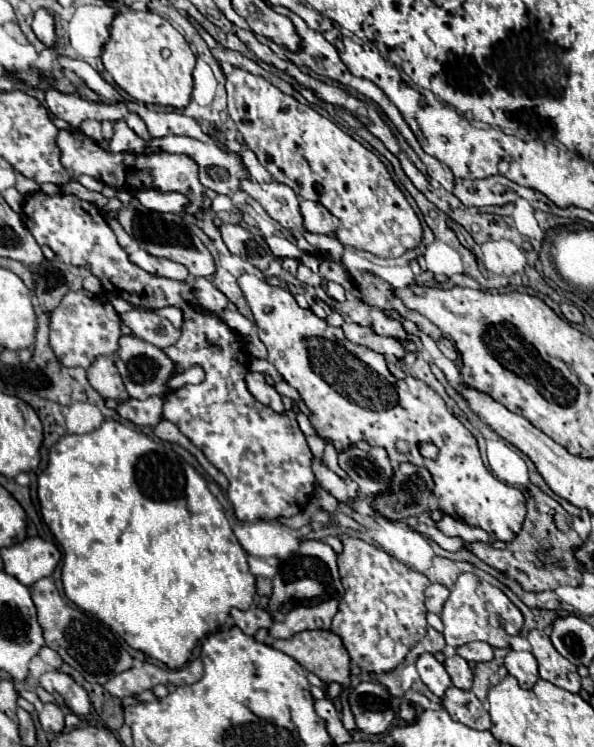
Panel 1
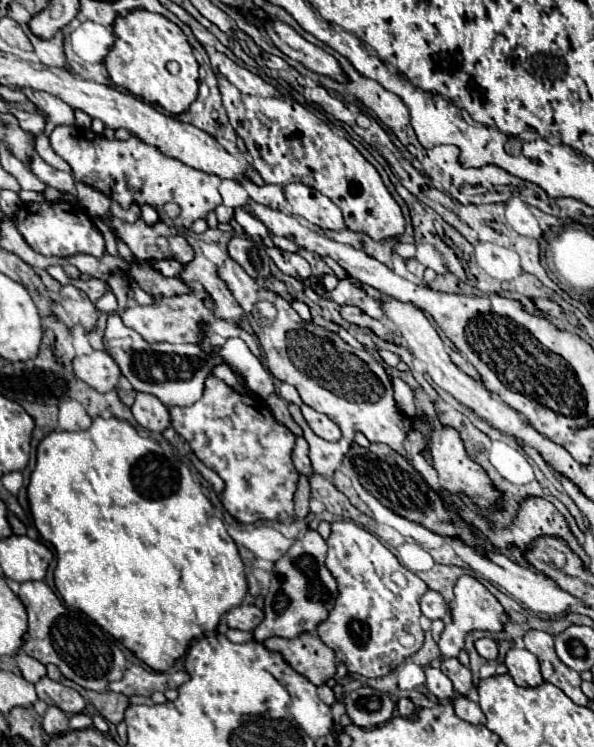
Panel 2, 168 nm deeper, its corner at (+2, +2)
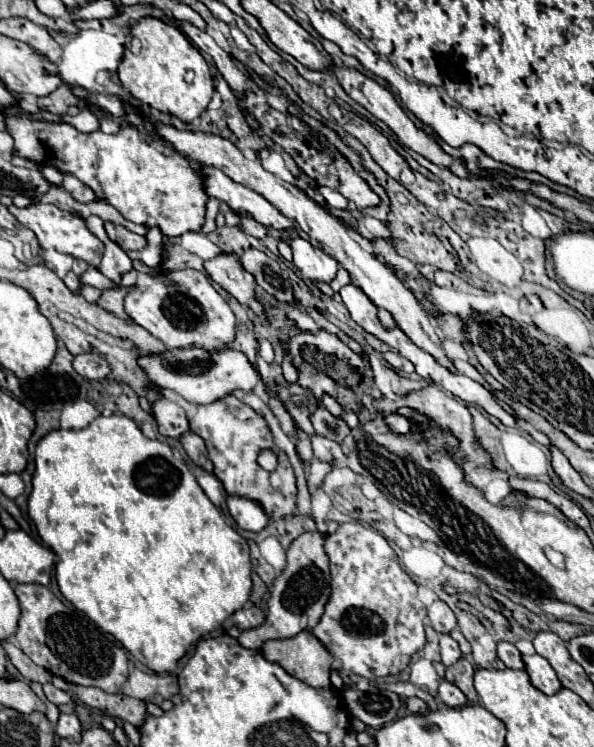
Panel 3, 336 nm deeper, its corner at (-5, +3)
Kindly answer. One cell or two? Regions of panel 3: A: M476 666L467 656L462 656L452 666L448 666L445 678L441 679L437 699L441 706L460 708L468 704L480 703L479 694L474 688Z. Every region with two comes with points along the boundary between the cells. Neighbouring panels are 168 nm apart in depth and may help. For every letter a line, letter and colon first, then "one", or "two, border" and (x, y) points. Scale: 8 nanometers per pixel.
A: two, border (444, 679), (453, 683), (469, 703)

